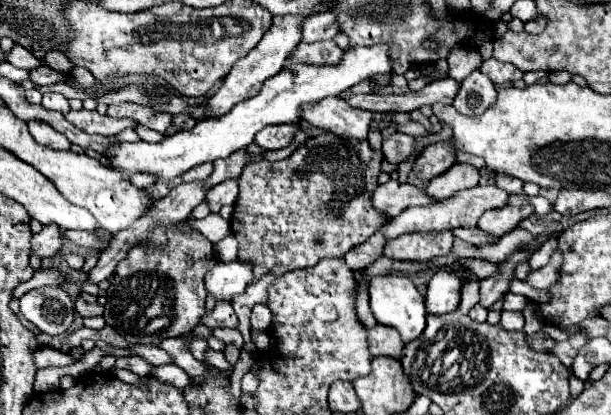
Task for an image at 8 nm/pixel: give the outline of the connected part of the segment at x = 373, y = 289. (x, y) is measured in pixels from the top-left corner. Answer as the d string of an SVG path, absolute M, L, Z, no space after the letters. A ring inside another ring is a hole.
M386 274L372 278L370 282L370 308L374 312L374 318L384 324L392 326L400 332L402 342L412 342L418 338L426 326L426 308L424 308L424 296L416 290L410 278L406 276L396 276L396 274Z

